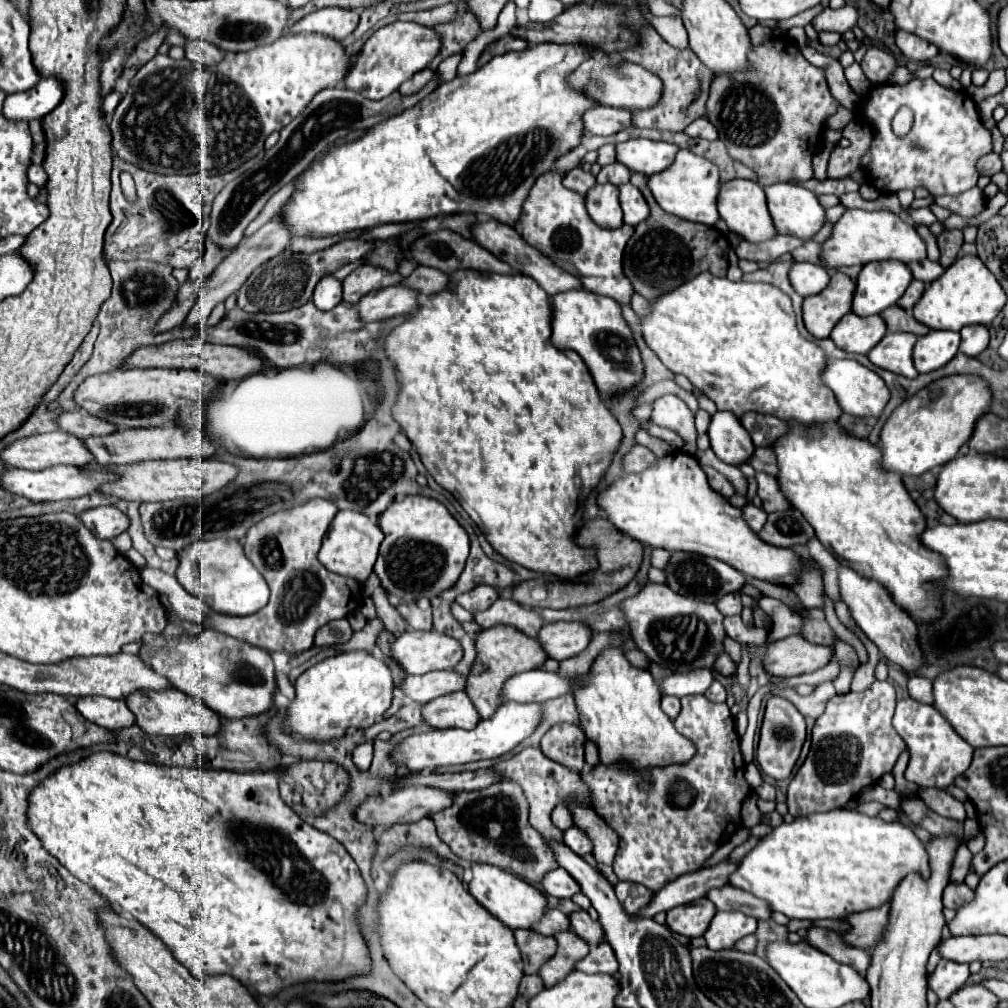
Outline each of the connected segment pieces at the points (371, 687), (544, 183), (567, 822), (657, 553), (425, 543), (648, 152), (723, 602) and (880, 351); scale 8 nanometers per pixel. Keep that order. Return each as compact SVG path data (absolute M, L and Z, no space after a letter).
M350 651L324 659L304 671L296 683L296 697L282 719L282 731L298 743L326 743L342 739L350 727L368 729L392 703L394 683L384 661L366 651Z
M552 167L536 179L524 201L522 215L514 223L514 229L518 229L518 233L532 247L550 257L558 267L566 269L568 273L576 273L576 279L580 279L586 291L612 297L618 303L628 303L632 285L622 271L622 251L634 233L634 227L622 225L618 229L604 229L596 225L586 211L586 197L564 189L564 173L568 171Z
M556 805L554 809L552 809L552 813L550 813L550 819L552 819L552 823L558 827L558 829L568 829L568 827L572 827L572 815L570 815L570 811L568 809L564 809L564 805Z
M654 549L654 551L650 553L650 565L652 565L652 567L664 569L666 563L668 563L668 559L670 559L670 553L668 553L666 549Z
M410 495L402 503L392 503L380 517L380 529L386 537L380 545L374 573L388 593L412 603L420 597L442 593L460 577L470 549L468 533L440 501Z
M630 139L616 145L616 159L624 163L630 171L640 171L646 175L660 173L672 165L678 153L678 145L652 141L652 139Z
M726 593L724 597L720 597L716 601L716 607L720 609L722 615L736 615L742 611L742 603L740 603L740 593Z
M886 333L884 339L868 353L868 359L886 371L916 379L918 371L912 363L912 349L916 343L914 333Z

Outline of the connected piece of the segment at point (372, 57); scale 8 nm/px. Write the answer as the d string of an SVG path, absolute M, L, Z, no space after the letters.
M396 21L392 25L380 27L362 47L354 65L344 77L344 87L360 93L366 99L384 99L392 91L396 91L406 79L410 79L416 71L422 71L430 65L440 49L440 39L434 29L422 27L418 23L402 23Z

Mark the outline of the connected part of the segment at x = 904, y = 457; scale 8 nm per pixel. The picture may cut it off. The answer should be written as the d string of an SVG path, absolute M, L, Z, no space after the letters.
M954 375L930 383L896 407L884 423L880 433L880 469L900 475L922 475L948 463L970 439L974 423L986 413L990 399L988 385L974 375Z

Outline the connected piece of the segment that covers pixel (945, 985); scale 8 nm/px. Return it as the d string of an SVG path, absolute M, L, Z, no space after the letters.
M940 961L930 977L930 987L934 989L938 999L946 999L960 985L964 985L968 977L970 977L968 965L960 965L954 961Z

